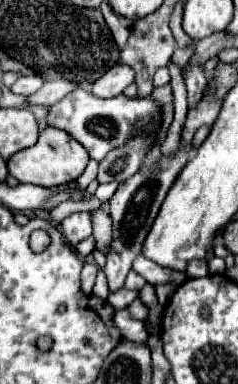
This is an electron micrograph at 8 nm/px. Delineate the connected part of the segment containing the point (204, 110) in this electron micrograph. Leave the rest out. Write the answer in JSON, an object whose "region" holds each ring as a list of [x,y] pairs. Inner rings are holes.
{"region":[[[207,98],[201,102],[201,106],[197,106],[195,110],[189,110],[187,118],[184,124],[184,130],[181,133],[181,145],[186,145],[191,142],[195,132],[203,124],[213,124],[217,114],[219,114],[219,108],[221,108],[221,102],[213,100],[209,102]]]}

